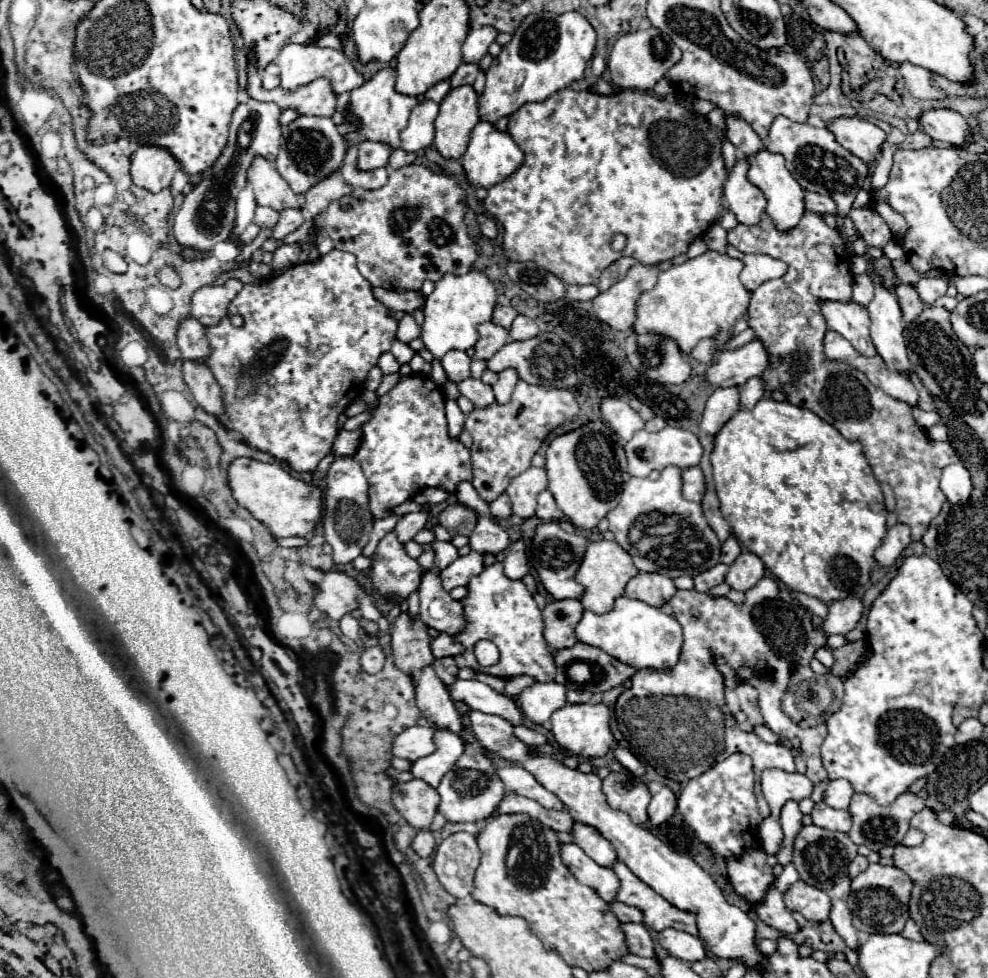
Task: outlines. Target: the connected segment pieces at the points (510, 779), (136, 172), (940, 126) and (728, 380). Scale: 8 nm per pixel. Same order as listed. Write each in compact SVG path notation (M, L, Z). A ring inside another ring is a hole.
M497 766L497 776L505 784L505 788L511 792L517 792L517 794L527 796L531 800L537 800L545 808L553 808L553 810L563 808L561 800L553 792L545 790L535 780L535 776L521 766Z
M141 146L131 156L133 184L153 194L167 188L177 170L179 170L179 162L163 148Z
M947 108L925 110L919 114L919 124L925 130L925 134L929 134L933 140L943 140L959 148L971 144L967 122L955 110L947 110Z
M755 338L739 350L721 350L717 360L705 370L705 380L715 388L741 386L753 376L761 376L769 366L769 356L763 344Z

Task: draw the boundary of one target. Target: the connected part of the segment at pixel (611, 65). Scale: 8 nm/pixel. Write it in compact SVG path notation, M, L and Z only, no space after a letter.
M647 28L647 30L637 30L623 34L611 48L607 68L611 72L611 82L619 88L633 88L633 90L651 90L663 76L665 72L681 60L681 50L673 44L669 36L665 36L657 28Z

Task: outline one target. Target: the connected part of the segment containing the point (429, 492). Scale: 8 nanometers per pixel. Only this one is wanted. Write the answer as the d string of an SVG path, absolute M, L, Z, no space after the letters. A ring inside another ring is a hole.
M425 488L421 490L419 494L415 494L415 502L417 504L423 504L423 502L429 502L429 504L439 504L439 502L445 502L451 494L449 492L441 492L441 488Z

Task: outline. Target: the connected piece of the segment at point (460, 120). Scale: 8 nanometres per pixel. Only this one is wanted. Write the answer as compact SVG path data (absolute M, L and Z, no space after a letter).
M459 86L451 90L439 104L439 116L435 120L433 148L443 158L459 160L467 148L469 132L479 122L477 92L473 86Z

